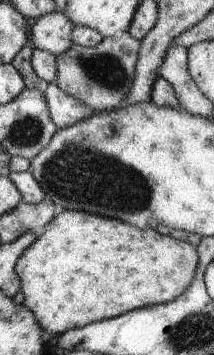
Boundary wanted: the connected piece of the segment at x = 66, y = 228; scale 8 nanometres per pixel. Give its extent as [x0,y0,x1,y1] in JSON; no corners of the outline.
[16,209,198,336]

